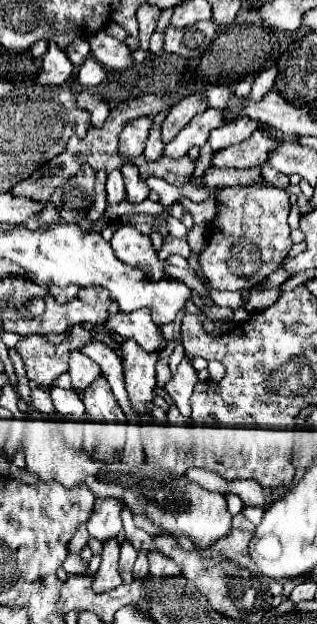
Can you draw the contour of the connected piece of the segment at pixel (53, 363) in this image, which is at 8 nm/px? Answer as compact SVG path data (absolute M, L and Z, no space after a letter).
M69 327L69 339L61 345L47 343L43 335L29 335L17 343L17 353L25 363L27 377L37 387L51 389L53 381L69 369L69 353L81 351L85 343L93 341L93 337L81 327Z

